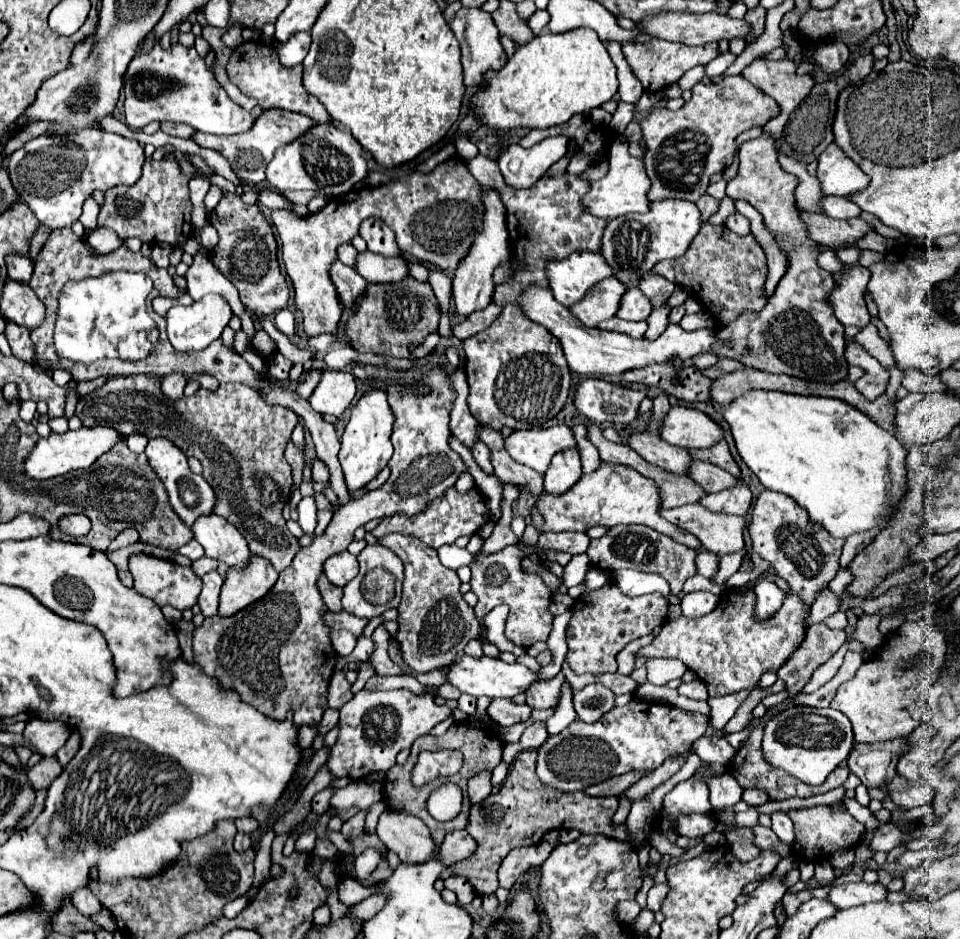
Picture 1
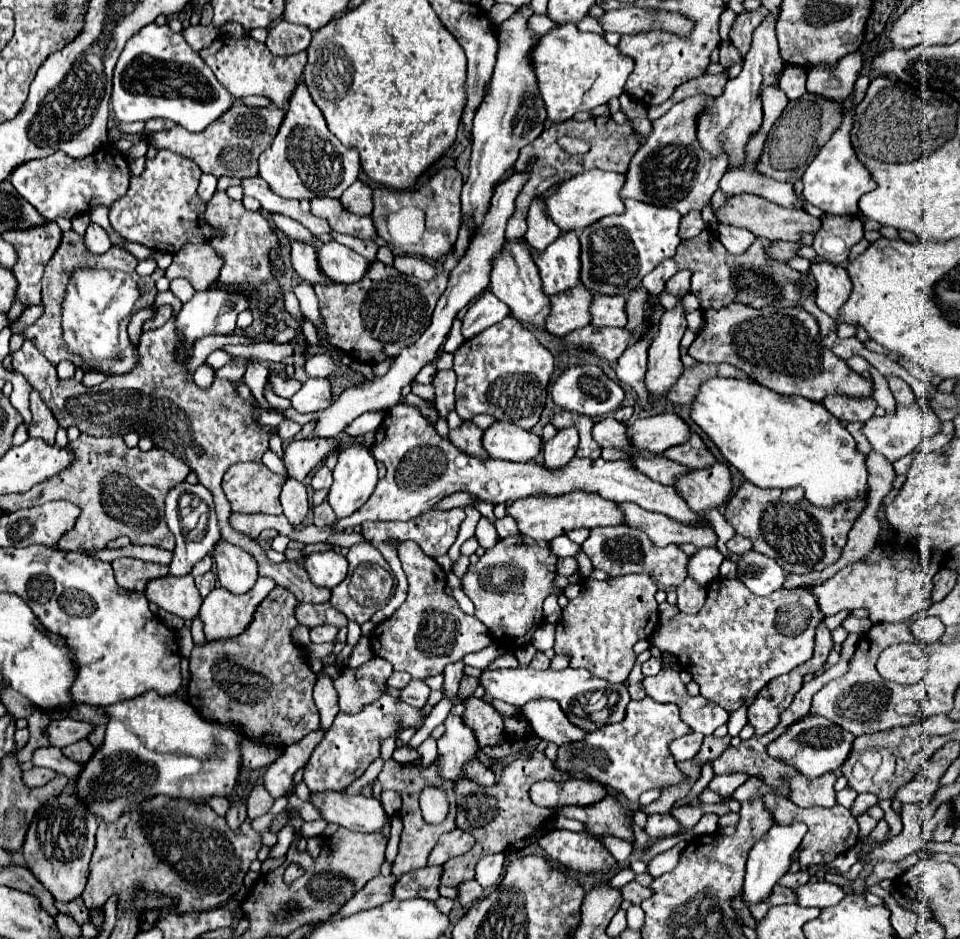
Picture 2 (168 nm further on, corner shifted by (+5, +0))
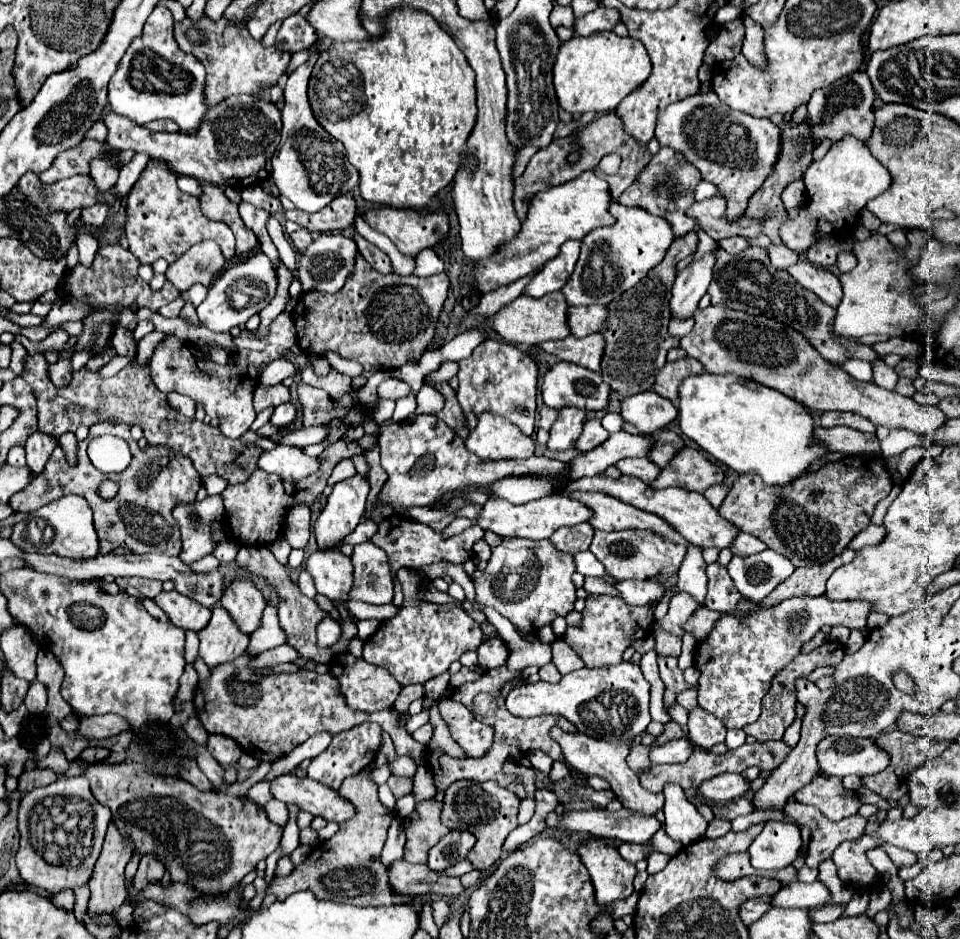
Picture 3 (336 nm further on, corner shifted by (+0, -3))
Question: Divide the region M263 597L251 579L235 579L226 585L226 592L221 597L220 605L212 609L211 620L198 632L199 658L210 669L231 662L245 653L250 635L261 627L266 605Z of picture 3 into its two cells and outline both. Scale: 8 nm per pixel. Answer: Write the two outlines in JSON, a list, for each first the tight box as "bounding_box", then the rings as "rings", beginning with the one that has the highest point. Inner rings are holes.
[{"bounding_box":[220,579,266,635],"rings":[[[235,579],[226,585],[226,592],[221,597],[220,605],[230,614],[231,620],[236,624],[239,631],[243,631],[246,635],[251,635],[261,627],[266,605],[263,597],[251,579]]]},{"bounding_box":[198,605,250,669],"rings":[[[221,605],[212,609],[211,620],[198,634],[199,658],[210,669],[242,656],[250,638],[236,628],[230,614]]]}]

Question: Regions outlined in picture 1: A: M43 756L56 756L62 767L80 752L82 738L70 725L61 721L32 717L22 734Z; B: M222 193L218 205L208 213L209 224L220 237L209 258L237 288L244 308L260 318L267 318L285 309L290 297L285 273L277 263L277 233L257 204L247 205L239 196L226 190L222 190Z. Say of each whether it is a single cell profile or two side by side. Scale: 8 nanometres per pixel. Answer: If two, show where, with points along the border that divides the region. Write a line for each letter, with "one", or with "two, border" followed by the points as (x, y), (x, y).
A: two, border (72, 730), (68, 739), (56, 752), (56, 755)
B: one

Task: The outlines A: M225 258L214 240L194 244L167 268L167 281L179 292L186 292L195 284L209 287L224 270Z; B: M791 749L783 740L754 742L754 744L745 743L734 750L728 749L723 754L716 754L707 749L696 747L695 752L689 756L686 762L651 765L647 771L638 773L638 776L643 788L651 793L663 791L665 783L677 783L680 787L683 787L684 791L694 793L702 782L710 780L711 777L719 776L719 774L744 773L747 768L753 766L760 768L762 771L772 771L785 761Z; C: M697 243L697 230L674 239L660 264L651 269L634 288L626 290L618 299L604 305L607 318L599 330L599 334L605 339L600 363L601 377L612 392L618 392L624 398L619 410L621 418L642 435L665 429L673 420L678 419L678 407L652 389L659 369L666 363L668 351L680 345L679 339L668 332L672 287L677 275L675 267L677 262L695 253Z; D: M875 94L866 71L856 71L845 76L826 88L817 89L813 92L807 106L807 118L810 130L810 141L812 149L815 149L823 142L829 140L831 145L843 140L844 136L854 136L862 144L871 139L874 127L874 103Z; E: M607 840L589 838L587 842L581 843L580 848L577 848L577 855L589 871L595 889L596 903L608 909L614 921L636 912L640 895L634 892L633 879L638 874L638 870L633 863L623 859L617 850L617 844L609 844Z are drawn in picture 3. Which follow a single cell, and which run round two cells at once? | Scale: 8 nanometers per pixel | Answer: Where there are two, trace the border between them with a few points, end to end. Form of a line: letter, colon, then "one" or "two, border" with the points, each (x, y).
A: one
B: one
C: two, border (651, 390), (646, 389), (624, 398)
D: one
E: two, border (634, 893), (631, 893), (626, 898), (617, 899), (608, 908)

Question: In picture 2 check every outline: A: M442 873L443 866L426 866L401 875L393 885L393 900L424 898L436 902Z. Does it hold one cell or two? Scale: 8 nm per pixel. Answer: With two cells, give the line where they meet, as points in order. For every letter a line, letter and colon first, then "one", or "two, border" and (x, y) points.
A: one

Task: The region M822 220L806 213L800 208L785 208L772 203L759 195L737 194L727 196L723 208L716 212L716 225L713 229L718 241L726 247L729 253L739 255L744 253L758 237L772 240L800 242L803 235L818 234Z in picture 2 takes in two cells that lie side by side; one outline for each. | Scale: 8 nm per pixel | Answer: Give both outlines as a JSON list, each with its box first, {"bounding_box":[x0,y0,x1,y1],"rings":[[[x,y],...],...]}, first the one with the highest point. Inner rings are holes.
[{"bounding_box":[716,194,823,242],"rings":[[[753,194],[727,196],[723,208],[716,212],[716,223],[737,225],[737,227],[750,230],[756,238],[764,237],[769,241],[780,240],[784,242],[800,242],[803,235],[807,234],[815,236],[823,224],[820,218],[814,217],[800,208],[785,208]]]},{"bounding_box":[713,223,756,255],"rings":[[[716,223],[713,227],[718,241],[726,247],[729,253],[739,255],[744,253],[756,239],[754,233],[737,225]]]}]

